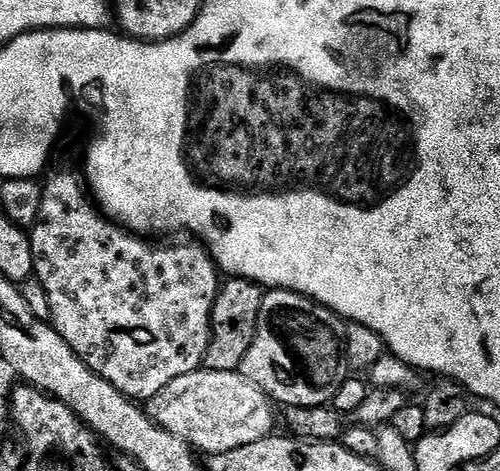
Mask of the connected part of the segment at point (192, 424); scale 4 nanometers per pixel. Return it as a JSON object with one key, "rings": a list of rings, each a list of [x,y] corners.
{"rings":[[[199,370],[184,374],[184,378],[168,382],[160,394],[145,401],[144,407],[146,413],[164,430],[176,434],[176,438],[188,442],[191,448],[202,454],[236,450],[240,446],[260,442],[275,431],[275,405],[265,392],[244,378],[241,371]]]}

